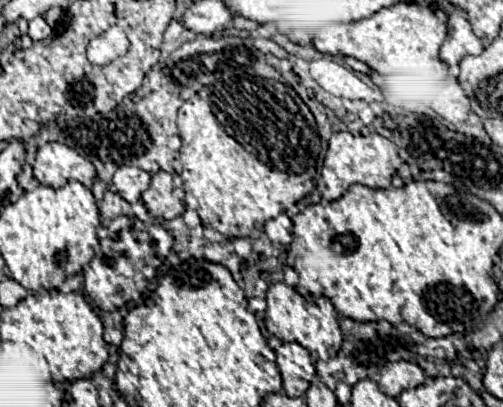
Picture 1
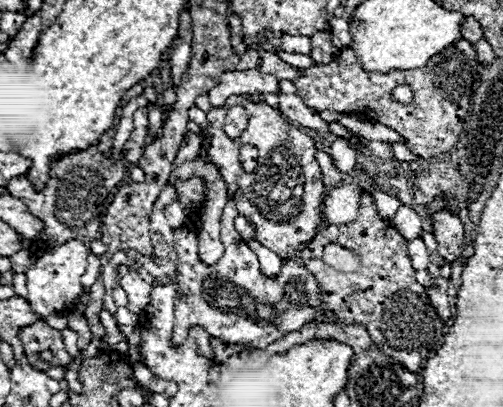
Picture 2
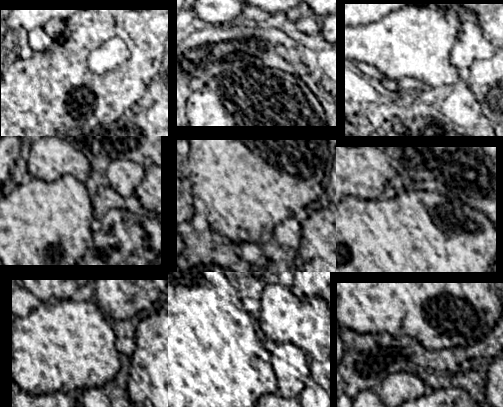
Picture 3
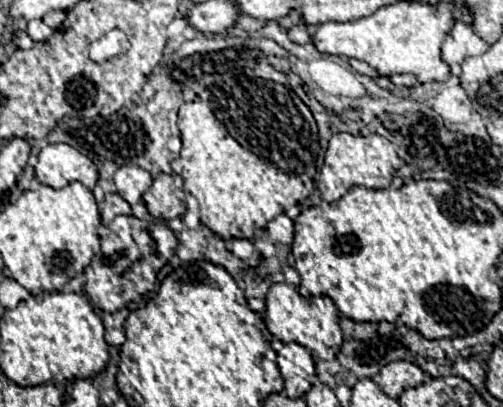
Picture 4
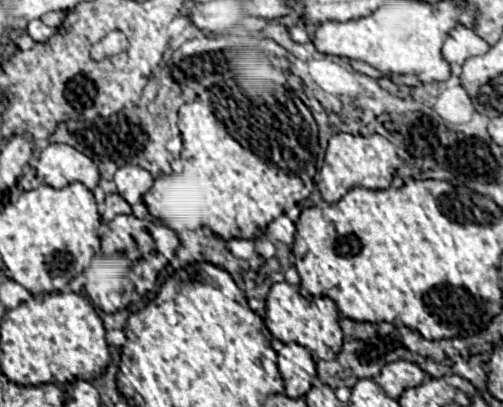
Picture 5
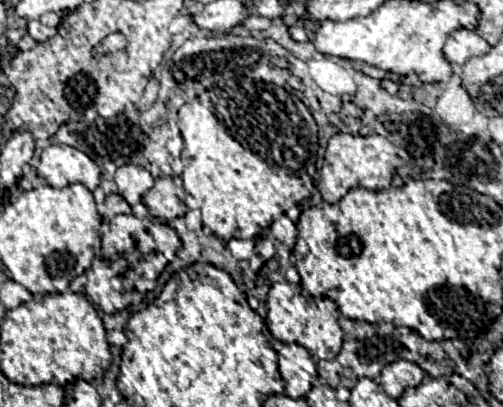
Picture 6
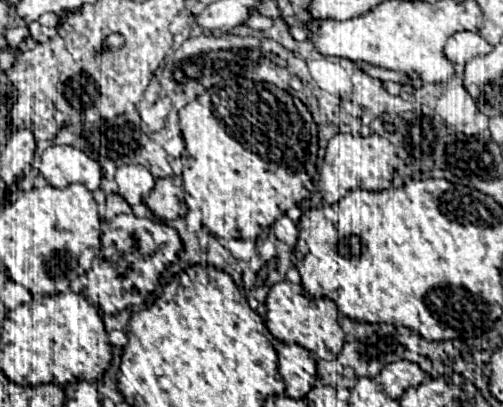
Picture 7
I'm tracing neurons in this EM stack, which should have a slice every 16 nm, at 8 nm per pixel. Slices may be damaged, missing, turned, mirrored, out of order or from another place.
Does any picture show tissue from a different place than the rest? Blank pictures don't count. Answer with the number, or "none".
2

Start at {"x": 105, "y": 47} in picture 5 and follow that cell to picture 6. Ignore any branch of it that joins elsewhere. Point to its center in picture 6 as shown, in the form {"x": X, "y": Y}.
{"x": 114, "y": 42}

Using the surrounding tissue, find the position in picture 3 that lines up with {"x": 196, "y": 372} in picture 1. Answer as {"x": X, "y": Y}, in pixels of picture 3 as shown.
{"x": 190, "y": 373}

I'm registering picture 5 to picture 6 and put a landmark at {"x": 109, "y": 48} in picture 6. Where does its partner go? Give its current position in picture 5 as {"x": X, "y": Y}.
{"x": 109, "y": 48}

